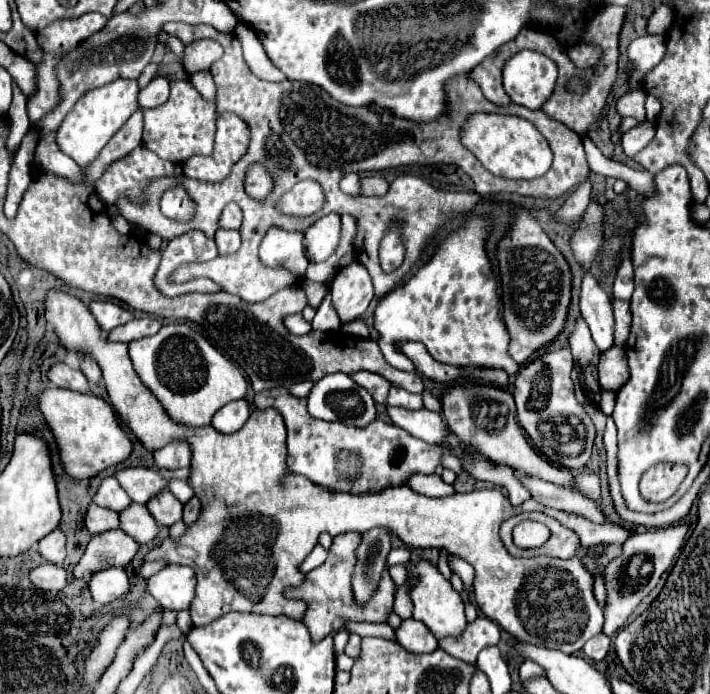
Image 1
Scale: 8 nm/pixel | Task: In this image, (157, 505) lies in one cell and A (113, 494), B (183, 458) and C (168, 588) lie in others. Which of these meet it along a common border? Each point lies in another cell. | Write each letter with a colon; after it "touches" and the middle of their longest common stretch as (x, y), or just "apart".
A: apart
B: apart
C: apart

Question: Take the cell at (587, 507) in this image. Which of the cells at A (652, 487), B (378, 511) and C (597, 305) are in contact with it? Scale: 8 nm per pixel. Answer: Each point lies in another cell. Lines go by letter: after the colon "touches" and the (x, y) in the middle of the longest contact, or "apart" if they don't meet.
A: apart
B: touches (568, 512)
C: apart

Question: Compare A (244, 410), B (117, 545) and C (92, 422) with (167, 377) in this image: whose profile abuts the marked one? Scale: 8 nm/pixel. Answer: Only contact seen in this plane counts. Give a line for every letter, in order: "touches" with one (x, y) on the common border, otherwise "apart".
A: touches (223, 406)
B: apart
C: apart

